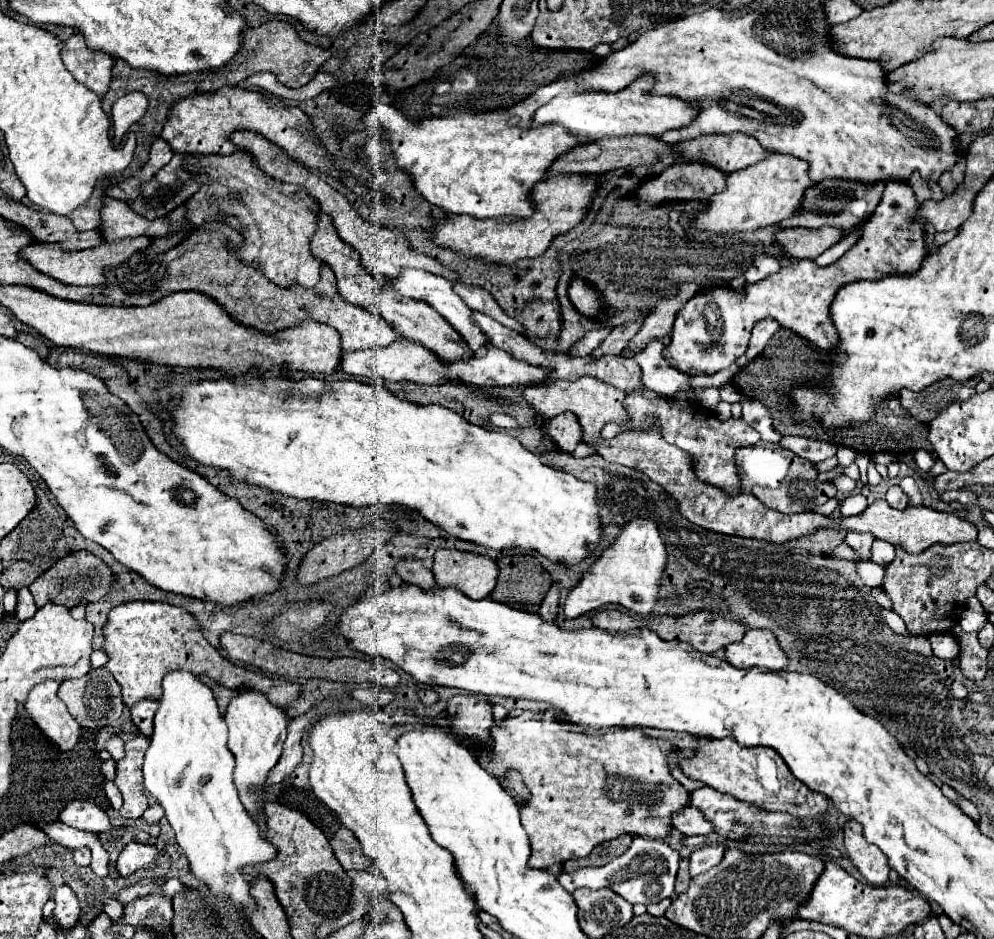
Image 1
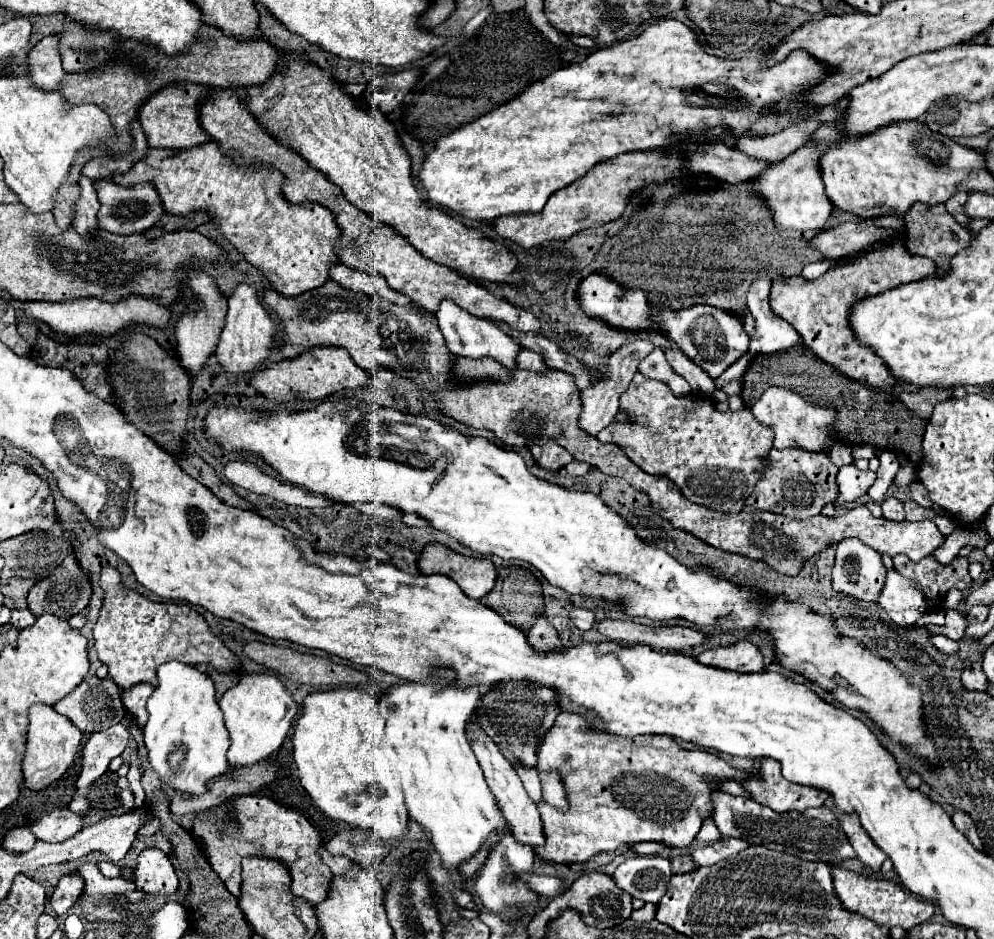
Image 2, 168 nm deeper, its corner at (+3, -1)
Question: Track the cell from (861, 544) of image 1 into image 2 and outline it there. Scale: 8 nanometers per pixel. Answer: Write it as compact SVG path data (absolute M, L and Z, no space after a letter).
M847 538L837 544L833 566L833 588L865 602L877 602L885 580L881 556L859 538Z

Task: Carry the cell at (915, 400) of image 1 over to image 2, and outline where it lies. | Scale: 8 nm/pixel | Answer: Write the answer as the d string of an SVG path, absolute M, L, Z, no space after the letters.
M921 388L917 392L901 392L899 400L915 412L919 418L931 418L931 412L937 402L947 400L953 396L953 390L941 390L941 388Z

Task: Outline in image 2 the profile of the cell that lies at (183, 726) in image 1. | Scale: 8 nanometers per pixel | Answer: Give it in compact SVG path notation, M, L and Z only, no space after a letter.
M167 662L159 666L157 670L159 684L151 698L147 700L147 710L149 710L149 720L143 728L143 740L149 752L149 762L153 770L157 772L159 780L167 782L175 792L181 792L183 798L195 798L205 792L209 792L207 782L215 780L217 776L227 774L229 764L227 764L227 748L229 748L229 732L223 724L223 712L215 700L215 686L213 680L195 670L195 666L187 666L183 662Z

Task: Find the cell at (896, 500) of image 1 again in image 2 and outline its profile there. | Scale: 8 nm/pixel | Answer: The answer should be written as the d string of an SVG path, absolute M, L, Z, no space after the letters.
M885 498L883 500L883 504L881 504L881 508L883 508L883 516L887 518L887 520L897 520L897 522L901 522L903 518L905 518L905 510L903 510L903 504L897 500L897 498Z

